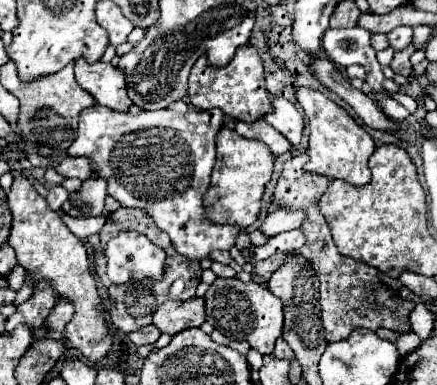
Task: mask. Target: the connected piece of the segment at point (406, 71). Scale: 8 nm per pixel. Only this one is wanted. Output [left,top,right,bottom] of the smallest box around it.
[391,44,417,76]

